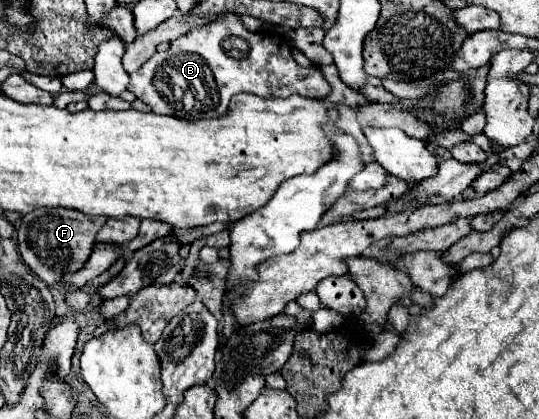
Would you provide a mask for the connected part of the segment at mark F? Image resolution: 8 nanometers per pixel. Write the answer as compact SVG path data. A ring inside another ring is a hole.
M42 207L22 217L16 235L18 251L34 275L48 285L56 285L64 273L74 273L84 267L94 249L96 233L104 223L104 217L88 217L76 209Z

